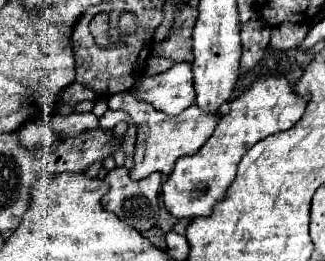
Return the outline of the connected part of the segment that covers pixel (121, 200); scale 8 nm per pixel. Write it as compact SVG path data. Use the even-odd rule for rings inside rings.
M117 166L113 168L105 182L111 186L111 190L101 198L101 206L113 214L117 214L123 222L127 222L129 226L133 226L137 232L145 232L149 228L153 228L157 224L157 218L159 218L159 202L157 202L157 196L159 196L159 190L161 190L161 174L159 172L153 172L149 174L147 178L135 182L129 178L129 170L125 166Z

